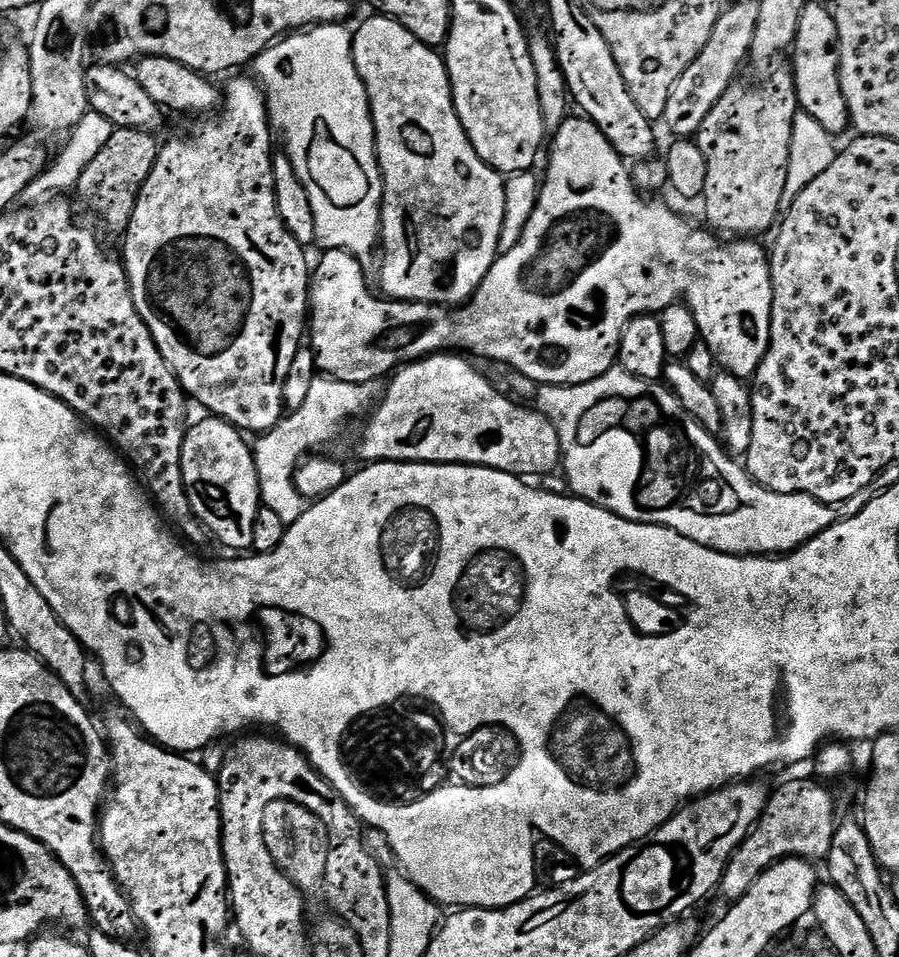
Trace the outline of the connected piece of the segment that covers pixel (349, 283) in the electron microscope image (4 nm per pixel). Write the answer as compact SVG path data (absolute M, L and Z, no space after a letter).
M569 118L562 122L562 126L554 133L550 140L550 148L552 144L552 153L548 156L548 173L545 176L542 176L542 183L540 185L540 198L537 200L536 205L534 206L534 214L530 214L530 222L526 222L526 230L522 230L522 238L518 238L518 242L514 246L514 250L509 252L500 252L497 255L496 261L490 266L490 270L486 274L486 278L478 286L478 290L475 294L472 295L472 299L468 301L467 304L457 307L453 310L448 306L441 306L439 304L413 304L411 300L393 300L391 298L385 298L383 295L374 293L368 289L368 284L364 281L364 268L357 257L351 256L348 252L343 252L337 248L327 249L323 253L324 257L320 260L320 265L315 265L314 271L310 276L310 340L312 336L312 341L310 341L310 347L312 352L316 356L316 367L325 377L332 377L335 380L341 380L346 383L370 383L372 381L383 381L385 377L389 374L395 373L397 369L401 366L413 361L413 360L423 360L425 356L431 356L433 354L443 353L445 350L463 350L465 353L471 354L473 357L476 356L485 356L488 360L497 360L500 364L509 364L513 369L513 373L525 376L528 380L533 380L534 383L538 386L547 386L549 384L581 384L582 382L590 382L594 378L598 378L602 374L606 374L614 365L617 363L616 351L620 345L620 335L624 332L624 327L626 327L635 316L646 316L649 314L659 314L663 311L664 308L668 307L671 304L677 303L678 298L683 298L686 301L686 305L693 312L694 320L697 322L697 330L699 332L699 339L703 343L710 346L710 350L714 354L717 365L723 371L732 373L733 376L739 376L741 378L751 378L756 375L758 366L762 362L762 358L766 354L768 349L768 343L770 342L770 318L772 317L772 266L770 263L769 253L766 251L766 248L763 248L762 245L756 244L755 239L752 238L728 238L728 240L723 244L720 239L717 238L711 231L708 232L688 232L684 236L684 220L675 212L672 208L667 208L664 204L659 204L656 201L656 198L645 198L641 193L636 191L636 184L632 181L632 174L629 168L629 165L626 163L624 157L619 156L618 153L614 150L614 146L610 146L610 142L606 142L606 138L602 134L602 130L596 123L587 118L579 118L580 120L575 120L575 118Z

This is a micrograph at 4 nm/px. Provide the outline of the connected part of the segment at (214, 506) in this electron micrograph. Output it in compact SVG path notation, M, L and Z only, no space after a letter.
M216 418L207 419L208 420L202 421L201 424L194 425L193 428L191 425L184 434L184 445L182 446L182 478L184 479L184 488L188 492L188 497L190 498L192 513L195 514L197 520L204 525L205 529L207 529L211 535L212 532L216 535L218 543L225 544L228 548L233 548L233 550L236 551L233 553L244 554L252 548L252 543L254 542L255 519L258 518L258 512L262 505L259 492L258 470L255 469L253 449L246 439L245 433L241 432L239 428L235 428L234 425L227 422L221 423L221 421Z

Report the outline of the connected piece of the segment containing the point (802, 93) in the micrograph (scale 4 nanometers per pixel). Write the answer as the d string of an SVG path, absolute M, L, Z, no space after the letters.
M810 2L802 10L802 16L798 18L798 30L796 40L792 43L790 56L792 65L790 71L796 77L796 102L797 105L822 130L833 134L849 131L848 107L846 98L842 98L842 86L840 85L840 54L836 50L836 19L832 16L831 7L827 3L816 4Z

